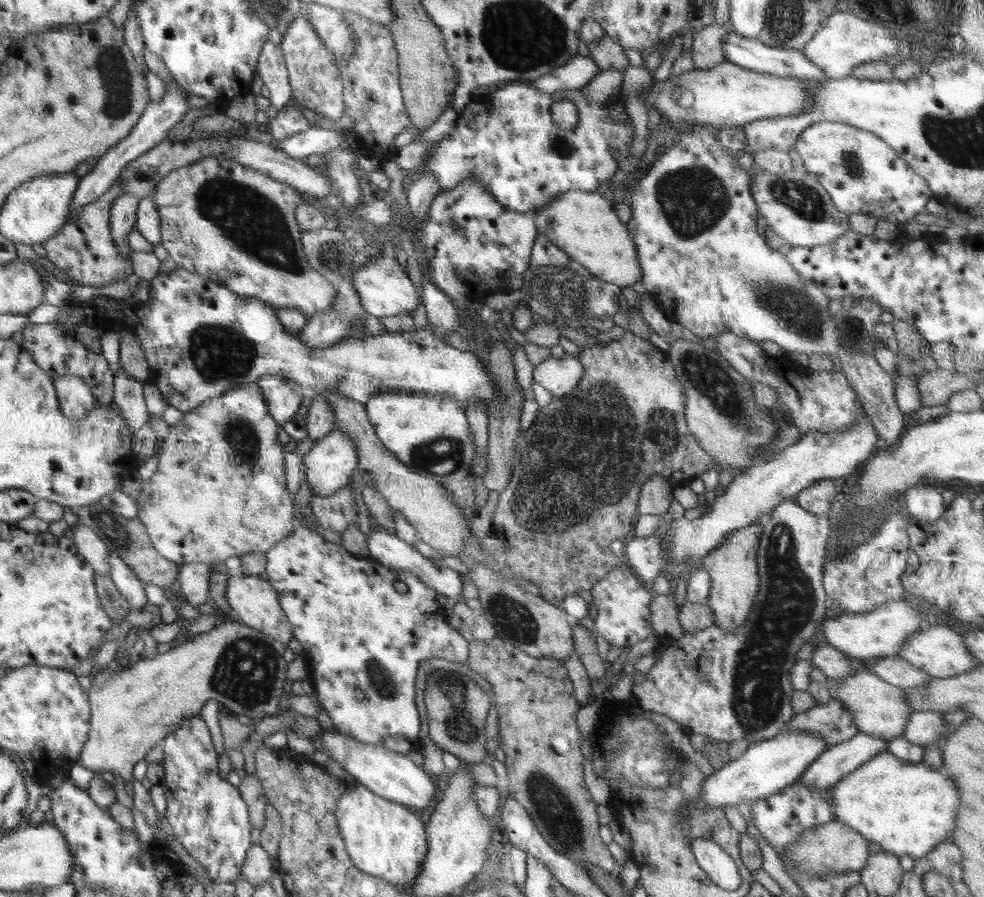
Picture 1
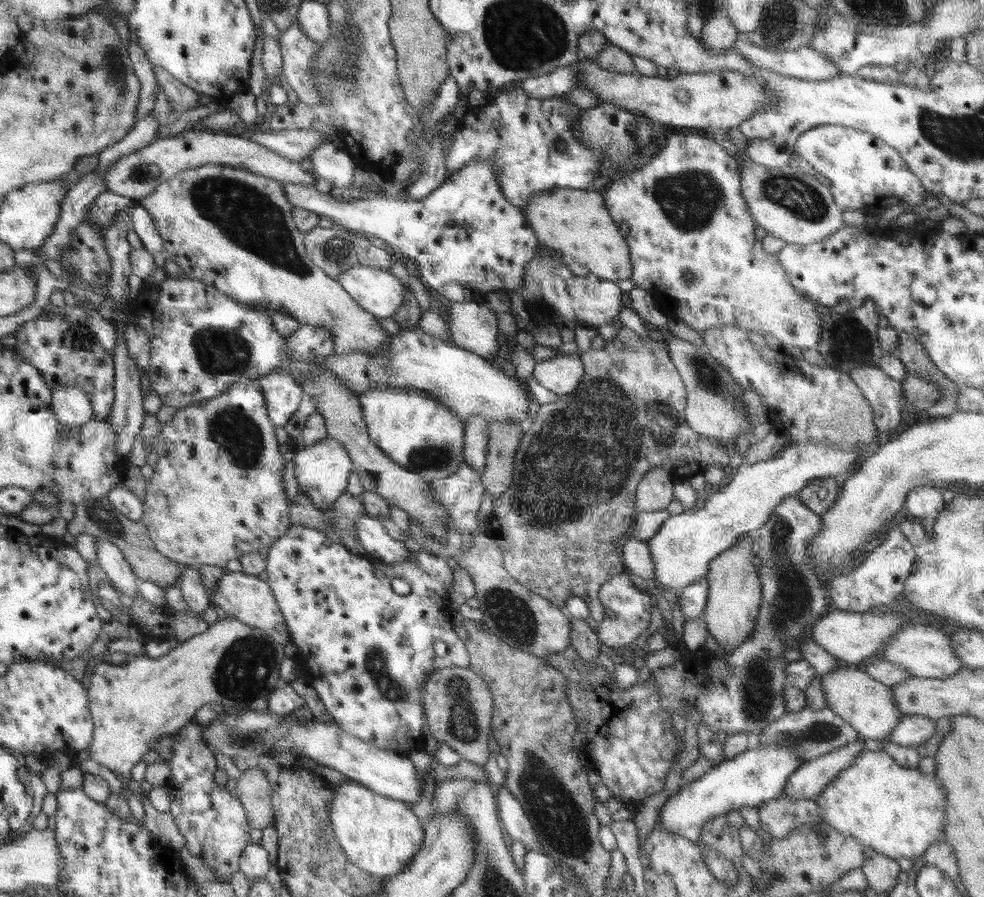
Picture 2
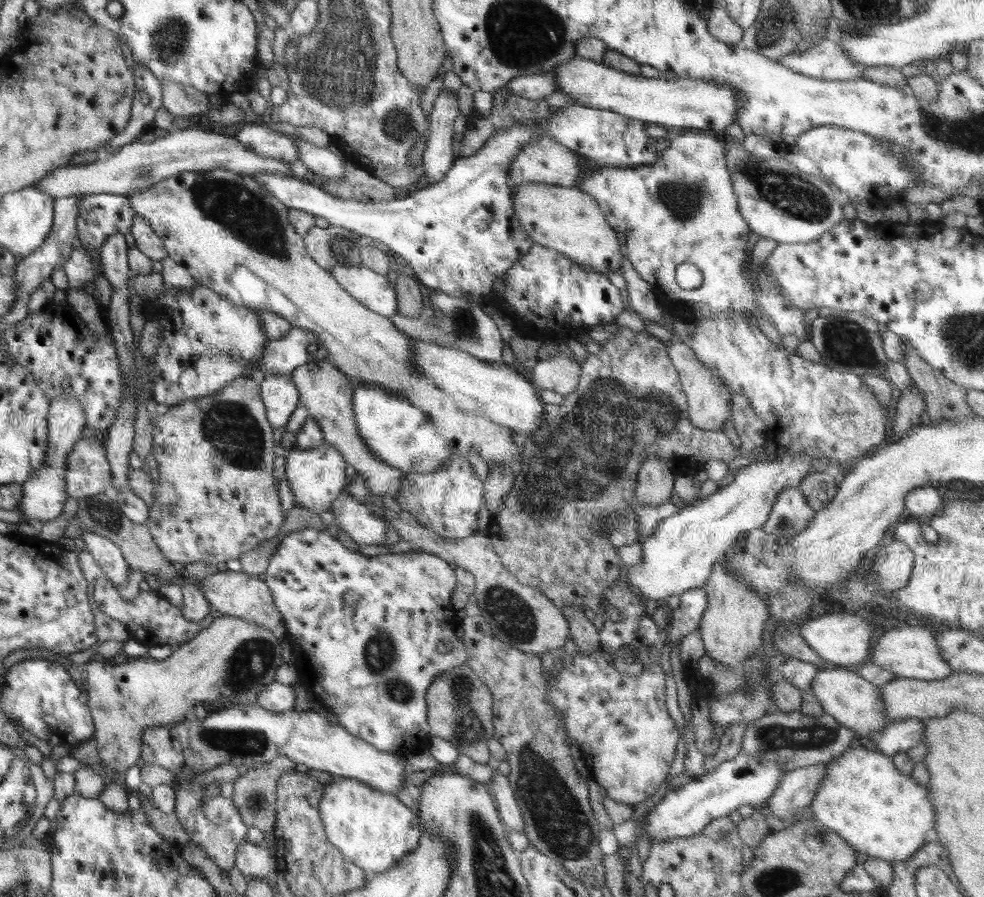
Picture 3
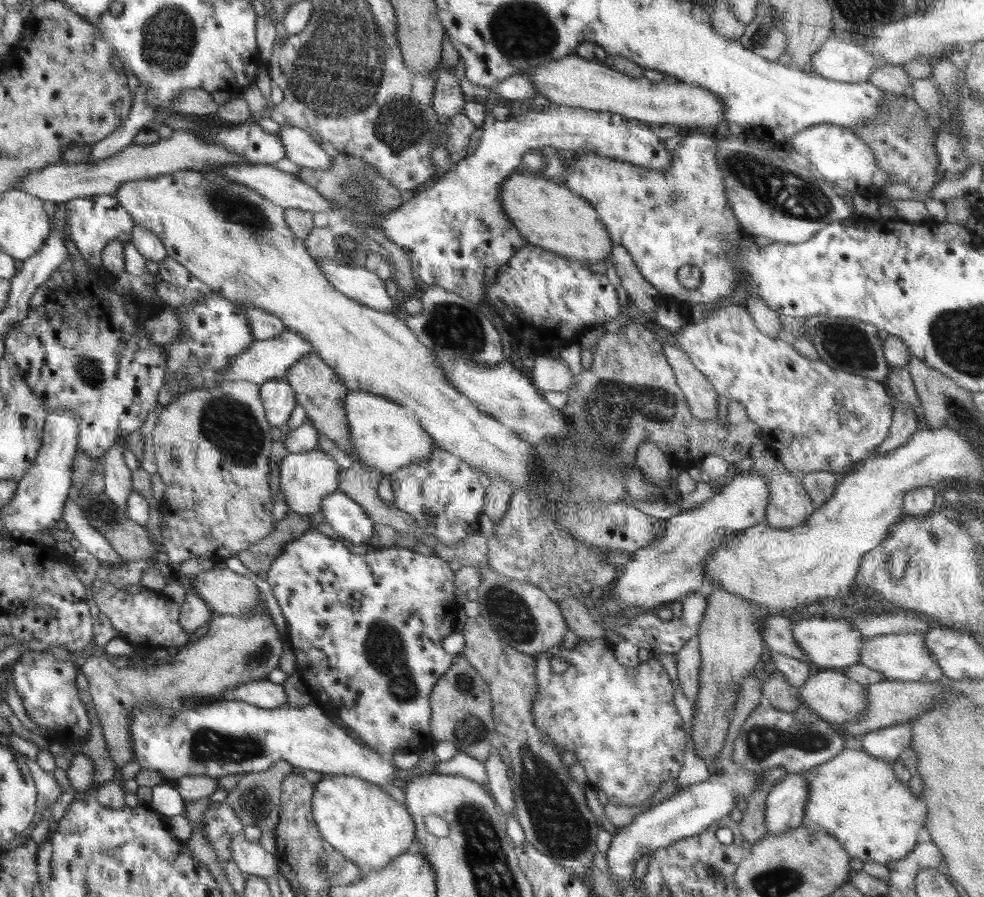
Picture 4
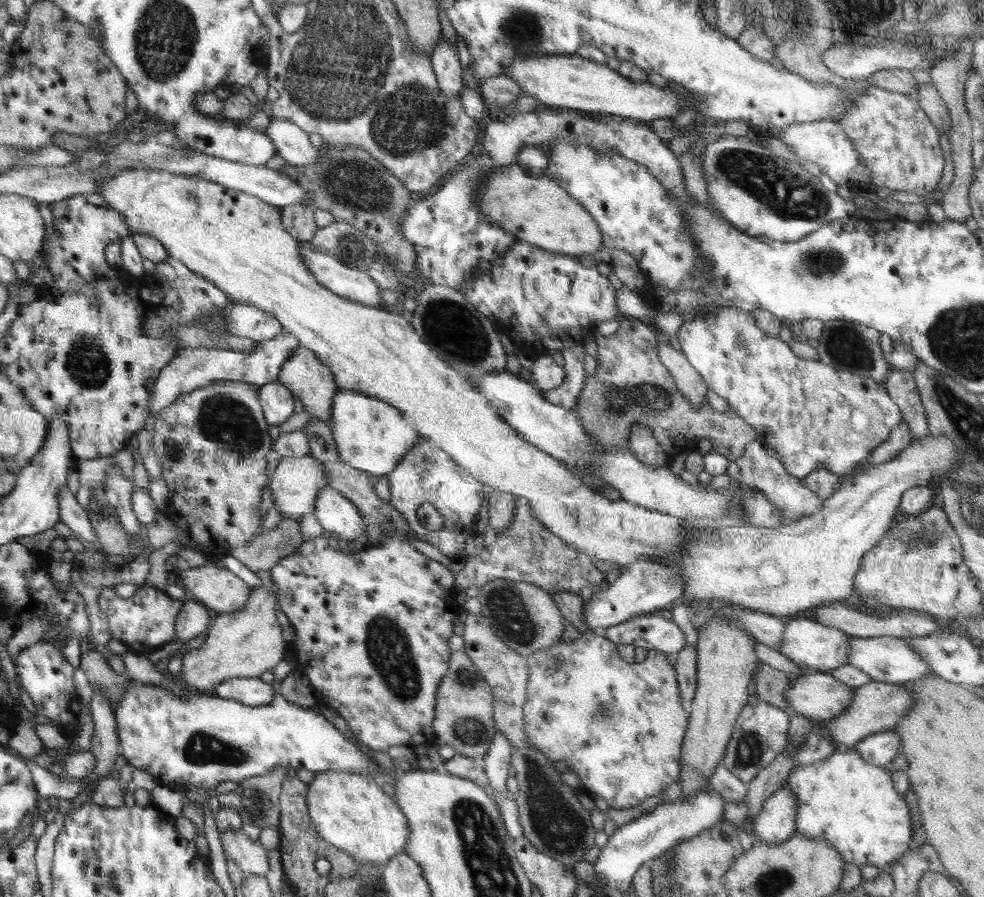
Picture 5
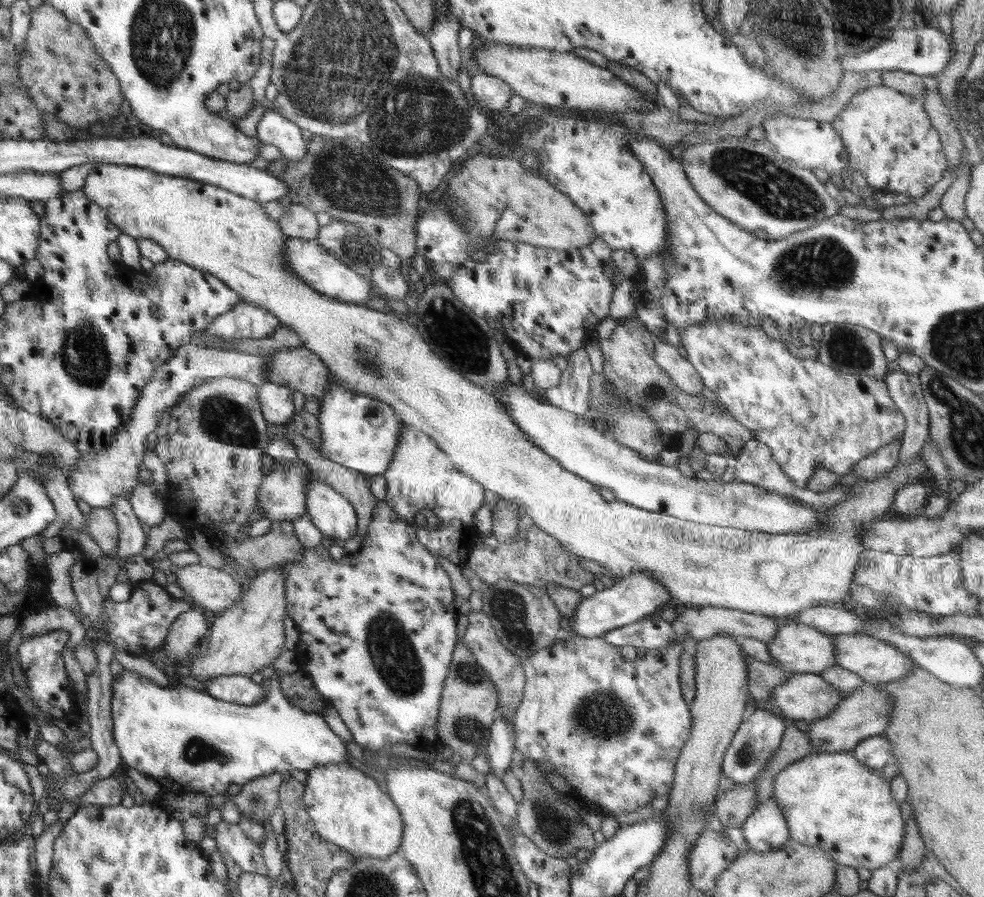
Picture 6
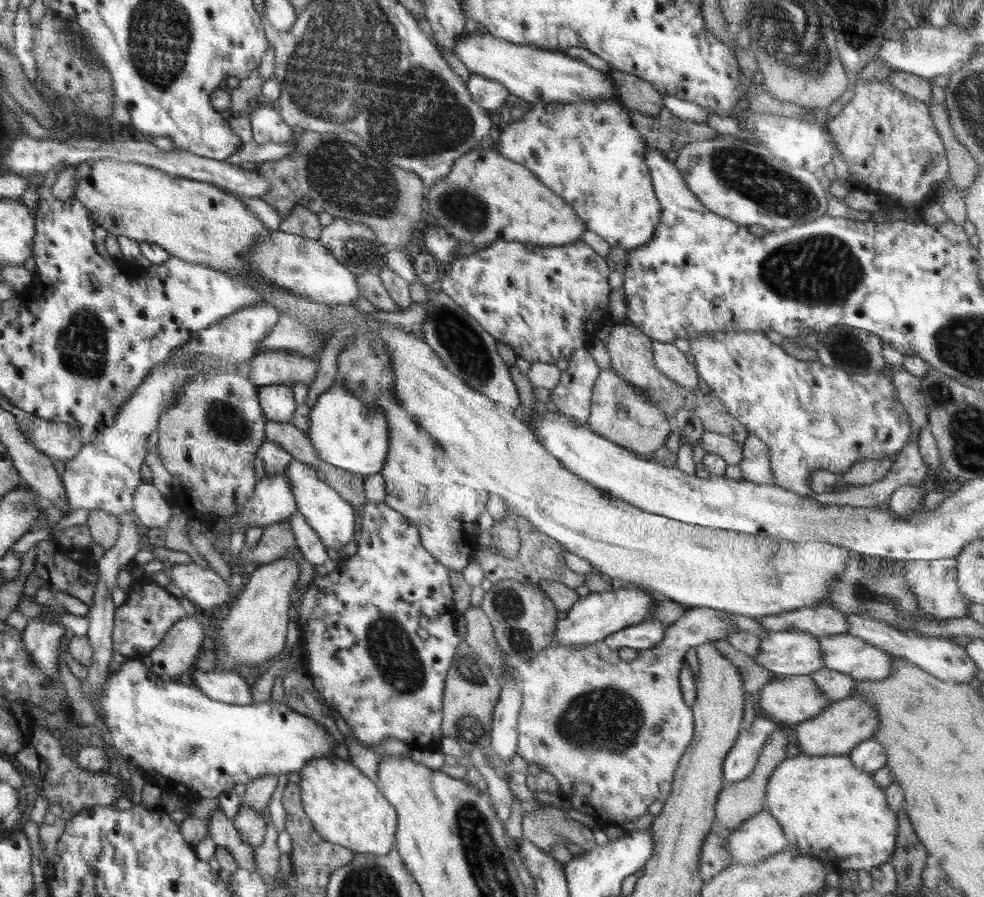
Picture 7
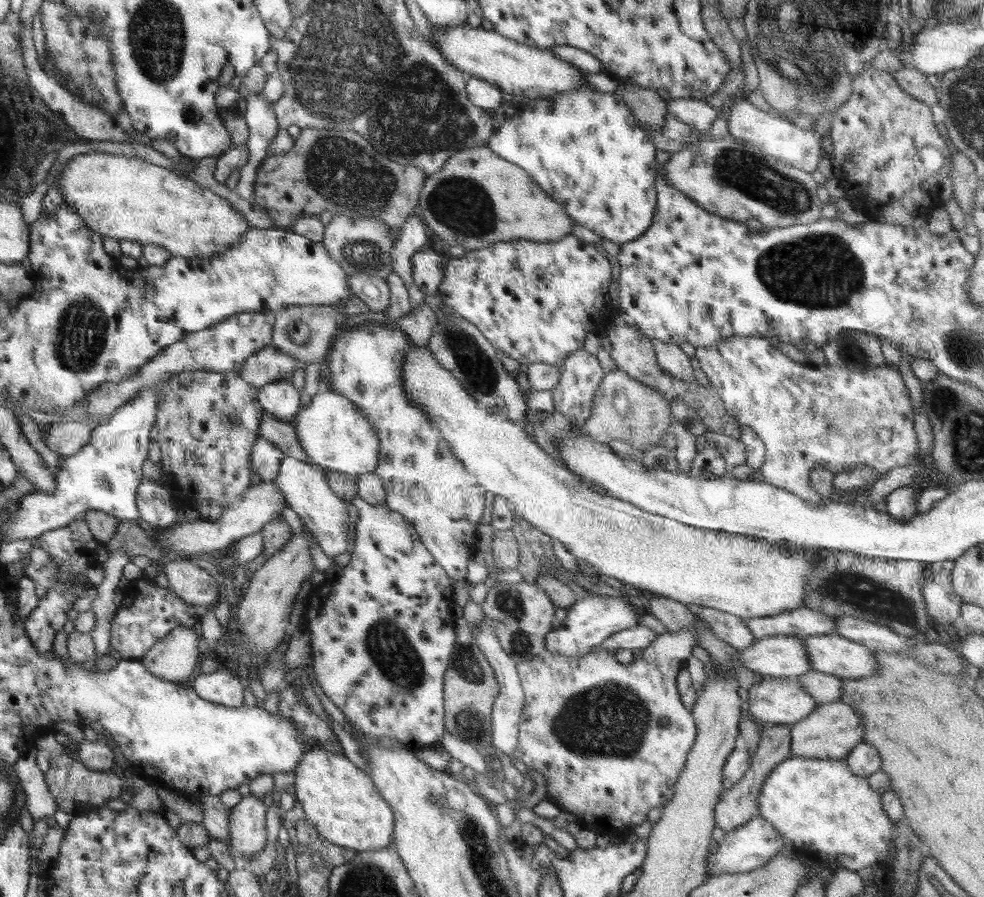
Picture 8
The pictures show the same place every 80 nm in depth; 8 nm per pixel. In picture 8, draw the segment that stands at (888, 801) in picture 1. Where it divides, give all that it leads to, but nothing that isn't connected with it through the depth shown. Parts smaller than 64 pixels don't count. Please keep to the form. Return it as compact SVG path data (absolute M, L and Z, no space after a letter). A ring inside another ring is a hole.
M790 756L775 766L763 782L758 813L776 829L787 849L799 857L815 859L833 872L843 868L858 871L867 866L876 867L880 860L887 863L890 860L895 824L884 813L881 796L870 788L867 777L854 774L844 759L834 761Z

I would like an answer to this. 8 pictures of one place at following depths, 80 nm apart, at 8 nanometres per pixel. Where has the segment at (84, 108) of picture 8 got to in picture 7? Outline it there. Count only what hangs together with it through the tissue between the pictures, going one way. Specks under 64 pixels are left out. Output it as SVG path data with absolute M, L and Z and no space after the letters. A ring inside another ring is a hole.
M22 4L15 11L14 24L13 52L20 61L26 78L34 86L35 80L37 80L37 66L33 53L33 24L29 17L29 11Z

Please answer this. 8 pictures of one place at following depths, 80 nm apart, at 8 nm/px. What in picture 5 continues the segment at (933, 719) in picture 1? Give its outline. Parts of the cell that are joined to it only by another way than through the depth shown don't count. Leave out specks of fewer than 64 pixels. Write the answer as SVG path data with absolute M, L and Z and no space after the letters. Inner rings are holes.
M893 729L868 735L855 745L854 750L864 761L888 767L900 753L900 736Z

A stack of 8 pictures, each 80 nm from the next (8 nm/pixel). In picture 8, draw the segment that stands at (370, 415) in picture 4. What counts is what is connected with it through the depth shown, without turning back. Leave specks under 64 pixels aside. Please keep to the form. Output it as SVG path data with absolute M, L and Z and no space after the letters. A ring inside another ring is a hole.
M329 390L314 395L310 404L295 414L292 423L302 450L314 465L360 476L372 473L379 457L379 438L371 422L345 396Z

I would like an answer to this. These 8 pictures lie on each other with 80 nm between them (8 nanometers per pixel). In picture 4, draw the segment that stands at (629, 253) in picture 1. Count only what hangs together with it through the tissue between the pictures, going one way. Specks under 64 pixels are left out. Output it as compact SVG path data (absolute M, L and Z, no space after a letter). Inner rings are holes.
M516 169L504 179L499 194L504 215L530 245L589 265L611 258L614 245L594 207L563 184Z

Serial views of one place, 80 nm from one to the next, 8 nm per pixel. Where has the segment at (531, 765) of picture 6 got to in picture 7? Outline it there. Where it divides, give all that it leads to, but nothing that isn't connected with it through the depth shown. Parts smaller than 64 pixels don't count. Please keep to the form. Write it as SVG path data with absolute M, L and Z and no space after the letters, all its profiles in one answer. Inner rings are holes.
M545 803L539 804L544 805L544 809L536 809L530 814L523 812L522 816L522 832L523 837L529 840L534 846L537 846L544 852L550 852L553 844L559 843L567 846L568 843L580 845L582 851L590 850L598 846L594 840L592 829L584 826L580 822L576 822L567 818L566 812Z

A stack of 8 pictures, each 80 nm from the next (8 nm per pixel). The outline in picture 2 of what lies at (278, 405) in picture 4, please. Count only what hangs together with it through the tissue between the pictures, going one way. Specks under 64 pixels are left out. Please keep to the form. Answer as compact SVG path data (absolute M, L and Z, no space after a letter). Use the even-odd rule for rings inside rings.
M270 373L258 378L265 398L267 415L272 424L285 426L298 410L302 389L298 381L287 373Z

